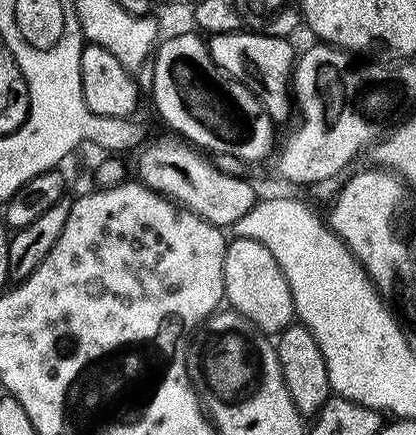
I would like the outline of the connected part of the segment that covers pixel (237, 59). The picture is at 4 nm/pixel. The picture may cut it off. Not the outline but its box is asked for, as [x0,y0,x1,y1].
[207,31,294,123]

